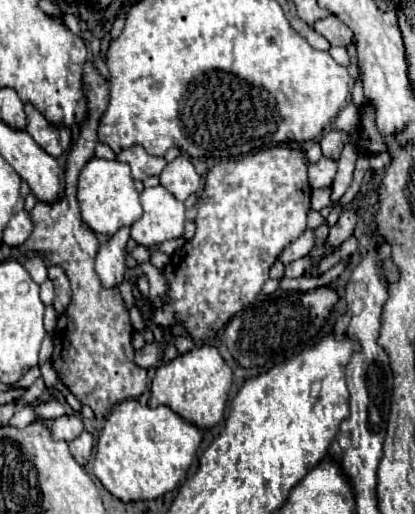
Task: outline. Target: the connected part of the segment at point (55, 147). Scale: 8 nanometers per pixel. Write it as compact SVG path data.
M24 104L26 112L26 132L52 156L64 154L72 144L72 134L68 128L50 124L32 104Z

